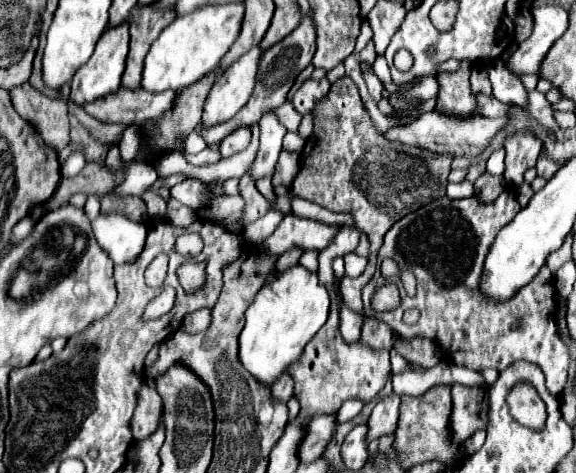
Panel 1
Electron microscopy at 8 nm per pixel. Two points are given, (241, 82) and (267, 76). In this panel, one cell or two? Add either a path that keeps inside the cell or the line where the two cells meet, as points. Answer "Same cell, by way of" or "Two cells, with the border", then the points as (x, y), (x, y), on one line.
Two cells, with the border (201, 124), (209, 127), (225, 123), (236, 115), (240, 109), (244, 108), (244, 105), (248, 103), (249, 98), (254, 92), (257, 70), (263, 51)

